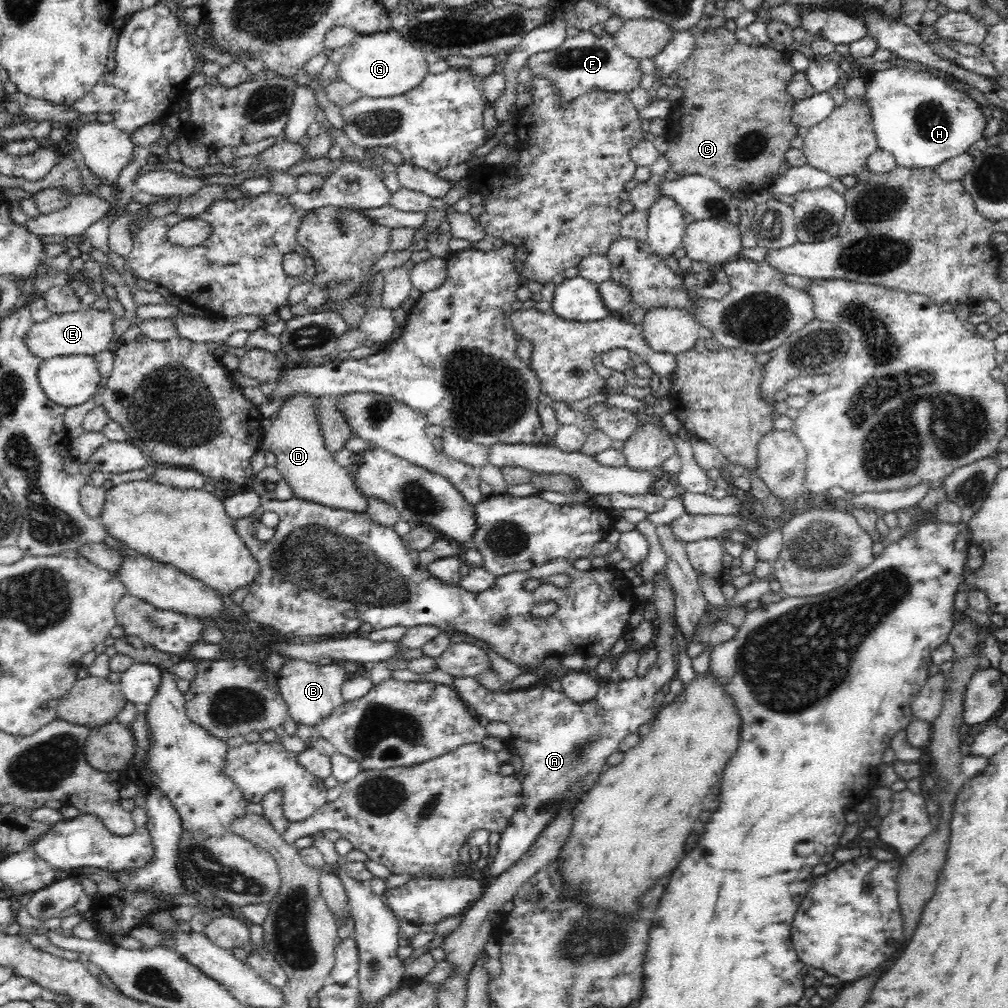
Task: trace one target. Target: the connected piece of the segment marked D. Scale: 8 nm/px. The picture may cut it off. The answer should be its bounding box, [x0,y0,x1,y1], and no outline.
[262,397,368,514]

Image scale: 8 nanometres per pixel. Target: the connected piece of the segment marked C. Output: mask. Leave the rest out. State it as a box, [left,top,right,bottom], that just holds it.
[666,24,803,194]

